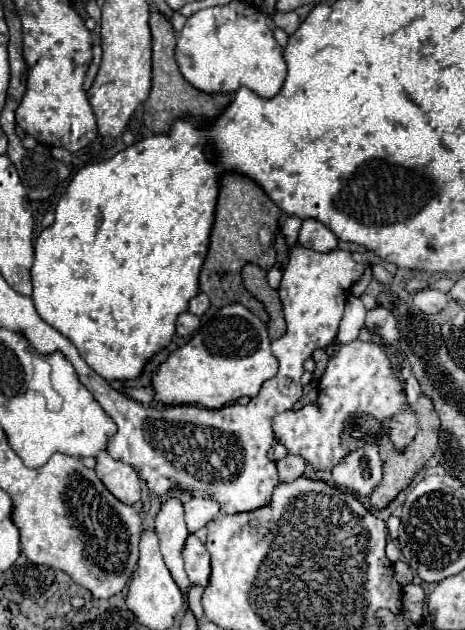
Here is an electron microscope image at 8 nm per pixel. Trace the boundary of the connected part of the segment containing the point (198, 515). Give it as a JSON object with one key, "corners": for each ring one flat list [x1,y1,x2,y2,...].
{"corners":[[192,497,188,503,184,503,184,511,186,511,188,531,194,533,206,523,210,523,214,517,218,517,220,505,212,497]]}

